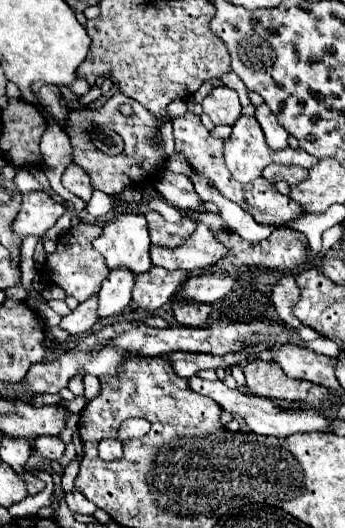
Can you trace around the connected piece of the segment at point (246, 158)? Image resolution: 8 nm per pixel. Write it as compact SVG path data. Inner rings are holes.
M240 116L236 120L236 124L232 126L232 134L224 146L224 158L226 158L226 166L230 168L232 176L238 182L252 182L254 178L258 178L262 174L262 170L268 164L284 164L284 166L302 166L306 170L310 170L314 164L318 164L318 159L302 149L293 149L288 147L288 152L272 152L262 136L262 128L258 128L258 120L248 118L248 116Z

